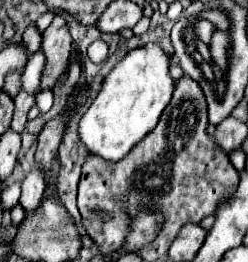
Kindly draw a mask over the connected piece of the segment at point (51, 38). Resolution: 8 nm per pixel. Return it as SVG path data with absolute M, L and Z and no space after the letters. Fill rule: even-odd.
M56 16L54 22L44 30L42 38L42 50L46 50L46 78L42 78L42 90L48 90L50 82L54 82L54 78L68 68L72 50L68 22L62 16Z

